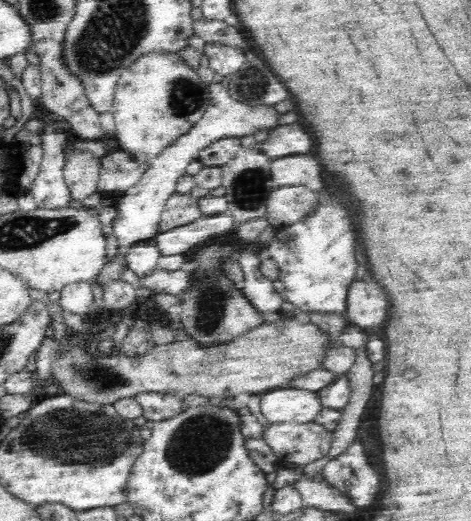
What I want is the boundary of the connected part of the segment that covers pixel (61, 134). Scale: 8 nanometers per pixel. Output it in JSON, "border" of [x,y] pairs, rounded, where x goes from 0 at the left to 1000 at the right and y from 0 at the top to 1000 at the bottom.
{"border":[[[104,215],[85,219],[91,244],[83,255],[83,273],[87,278],[87,313],[83,330],[66,353],[62,365],[74,378],[81,399],[125,399],[149,393],[151,361],[142,357],[138,345],[138,313],[142,313],[142,298],[153,286],[159,269],[170,261],[151,251],[142,236],[121,221]]]}

